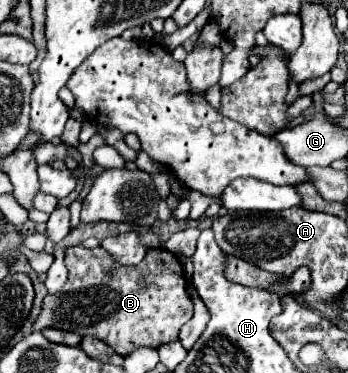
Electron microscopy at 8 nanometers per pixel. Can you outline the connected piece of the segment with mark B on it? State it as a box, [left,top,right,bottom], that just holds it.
[33,245,193,355]

